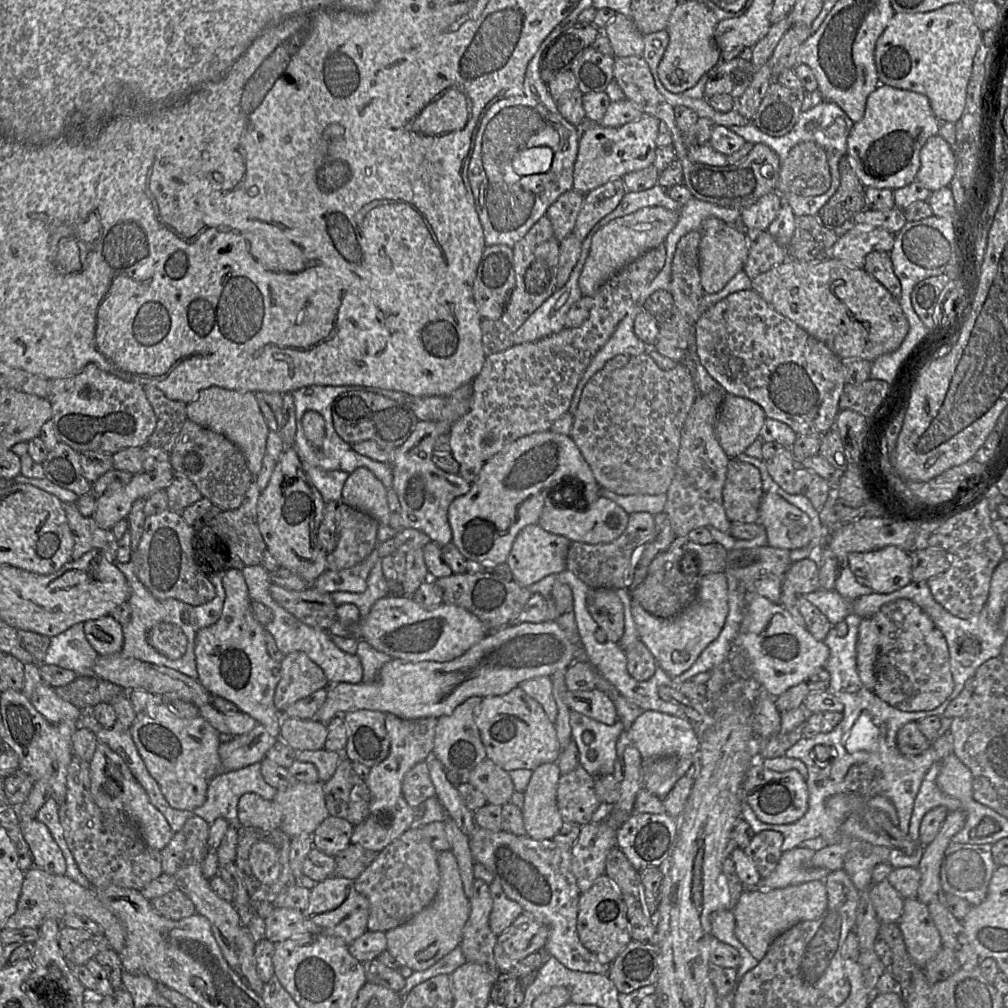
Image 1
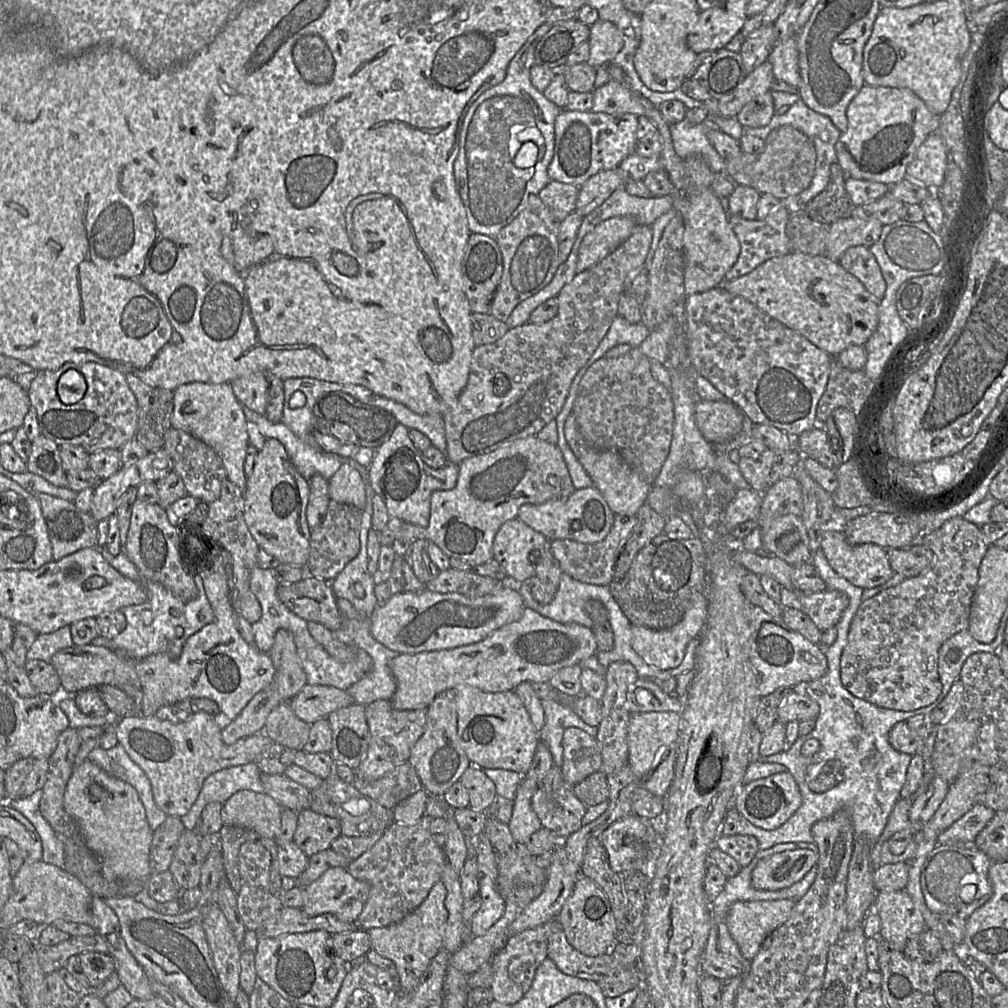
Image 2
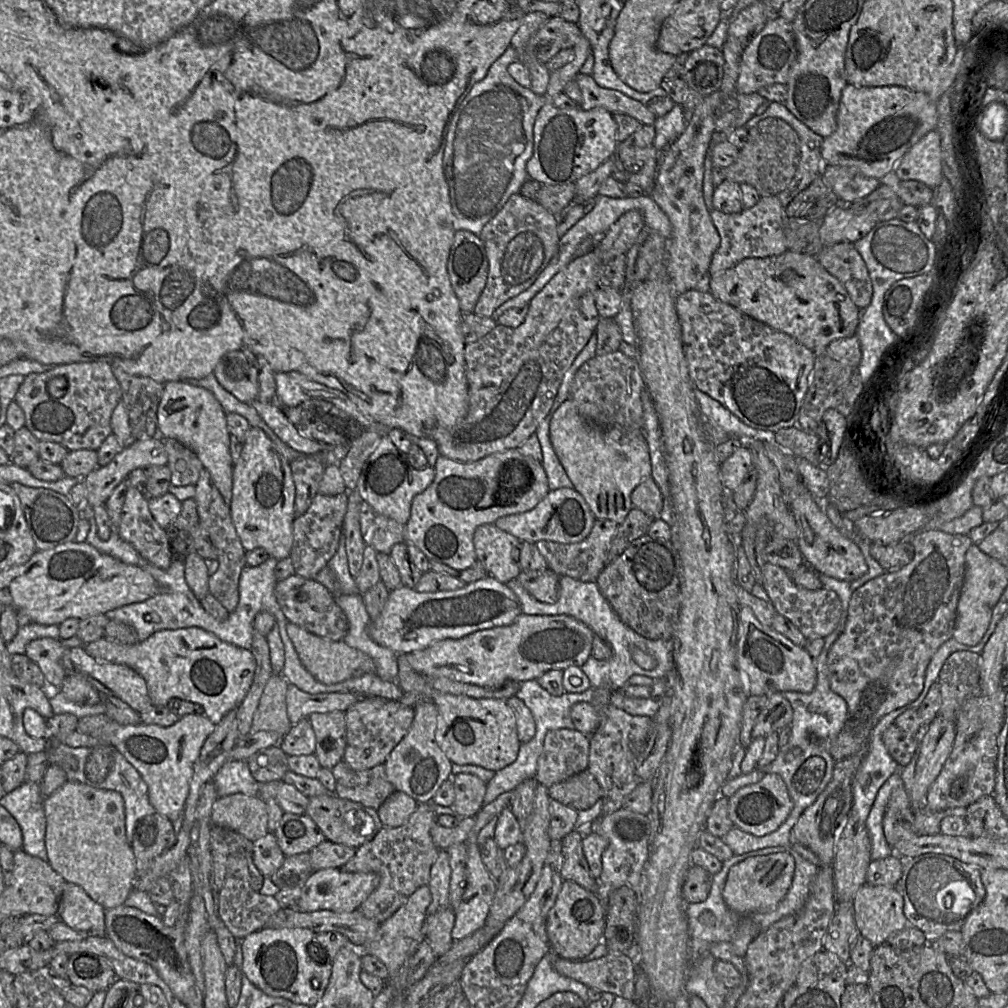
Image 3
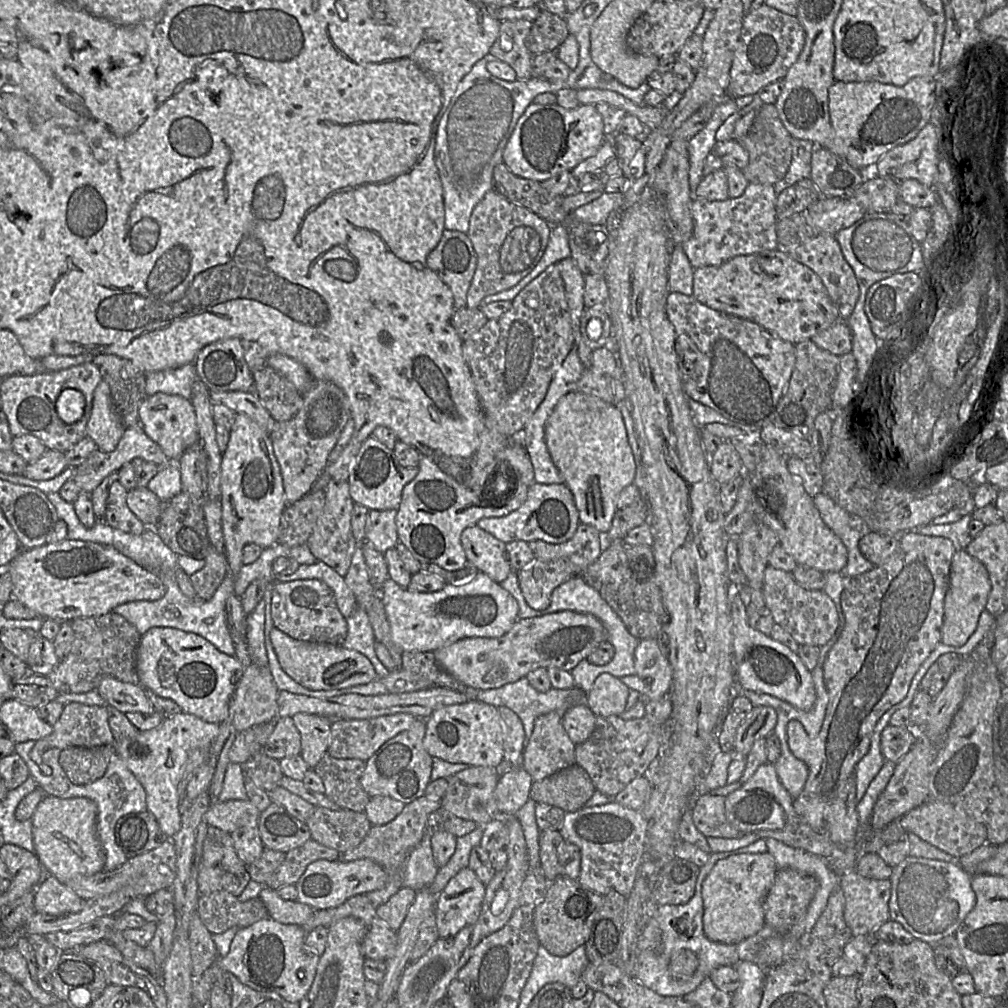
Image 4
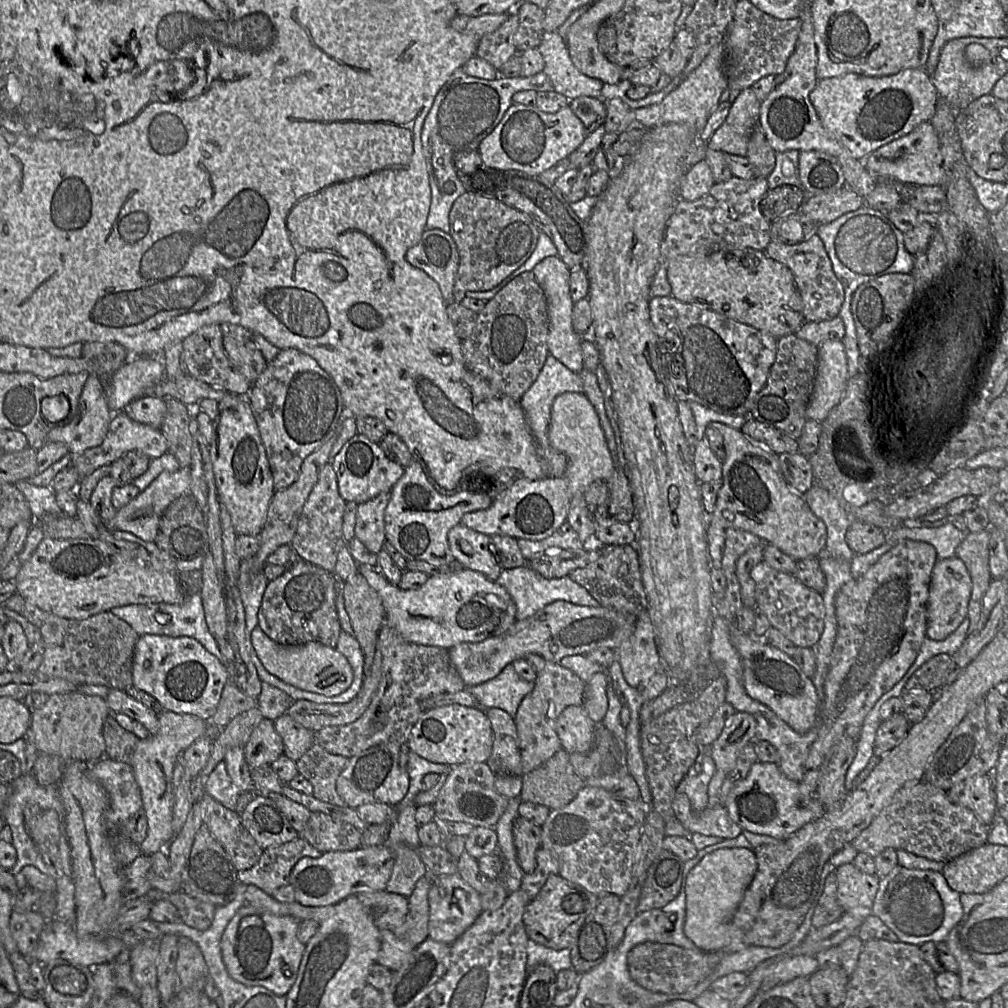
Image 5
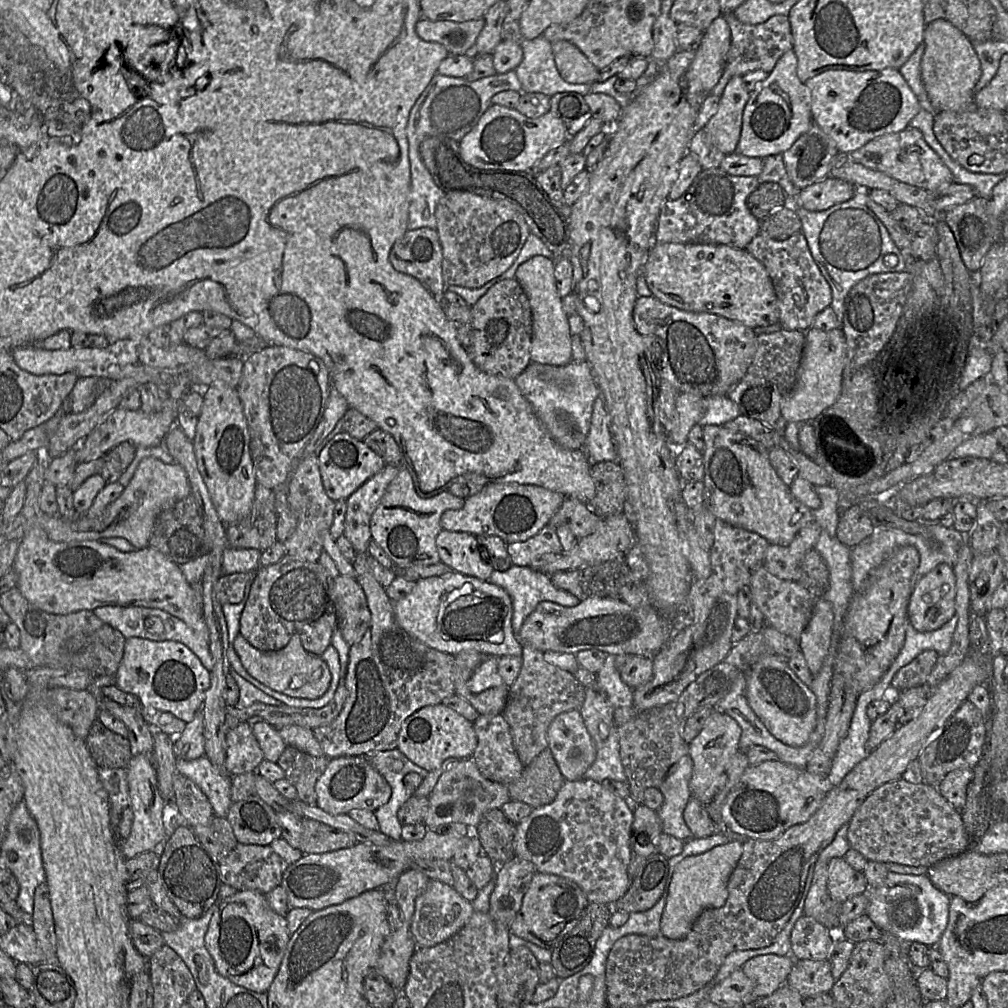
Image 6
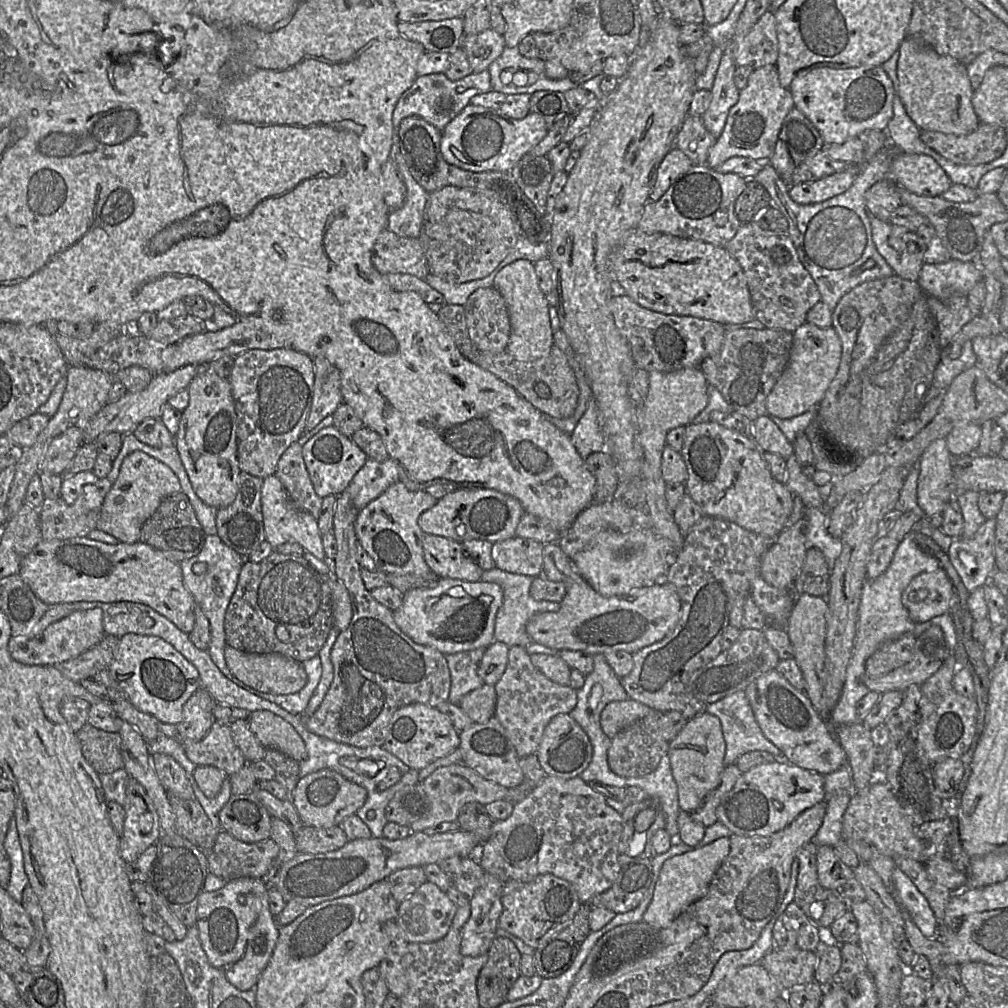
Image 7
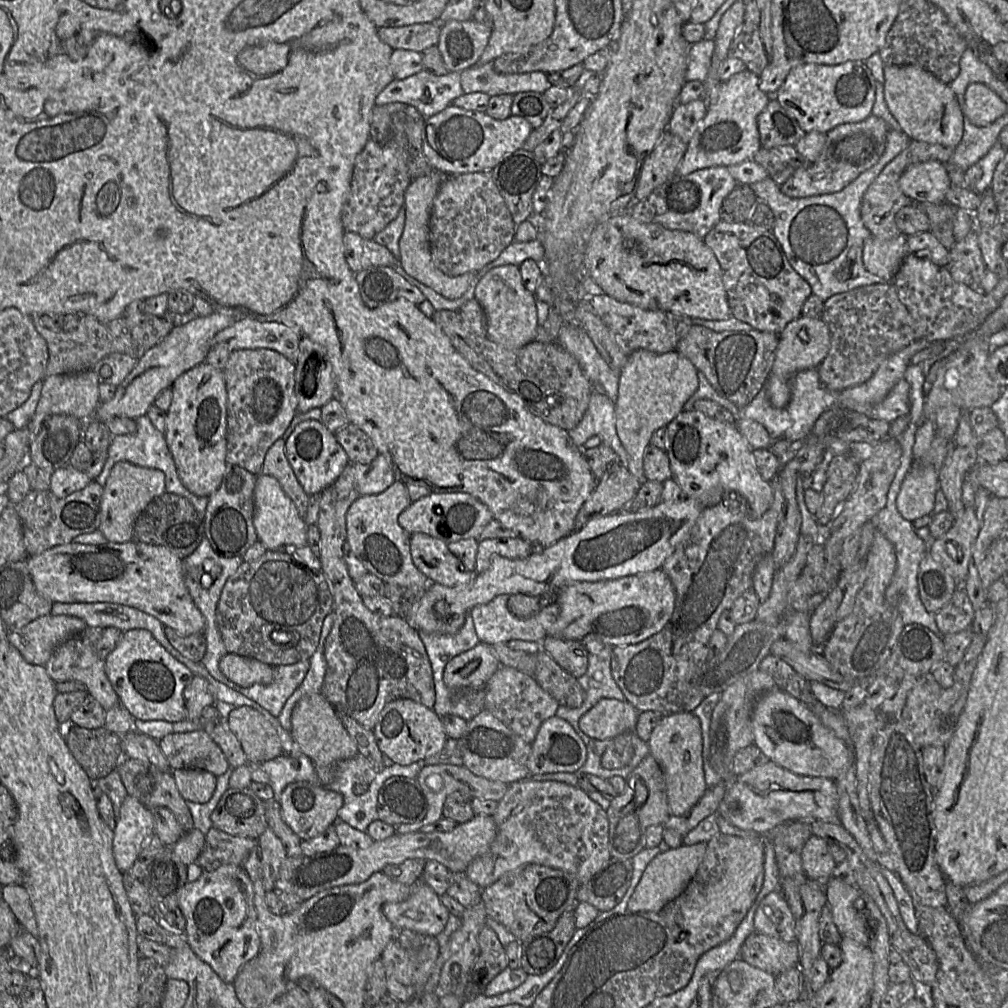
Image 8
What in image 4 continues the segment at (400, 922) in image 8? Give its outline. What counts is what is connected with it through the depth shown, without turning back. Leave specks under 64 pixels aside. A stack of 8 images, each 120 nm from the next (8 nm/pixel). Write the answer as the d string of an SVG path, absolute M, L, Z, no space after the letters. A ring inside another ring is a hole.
M468 867L461 869L447 882L437 894L435 902L439 938L452 937L477 921L485 889L486 885Z

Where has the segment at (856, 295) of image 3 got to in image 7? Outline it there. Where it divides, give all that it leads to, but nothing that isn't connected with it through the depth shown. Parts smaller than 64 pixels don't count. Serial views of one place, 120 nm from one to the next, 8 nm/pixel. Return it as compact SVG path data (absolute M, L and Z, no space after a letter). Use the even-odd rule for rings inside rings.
M754 222L743 223L724 247L740 264L749 288L755 319L766 328L794 332L806 323L808 311L821 294L810 273L801 263L790 236L767 234Z

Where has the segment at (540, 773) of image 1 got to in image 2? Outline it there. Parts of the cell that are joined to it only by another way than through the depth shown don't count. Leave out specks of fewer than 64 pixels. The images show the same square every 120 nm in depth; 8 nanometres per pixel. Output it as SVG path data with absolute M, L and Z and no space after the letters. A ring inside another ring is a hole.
M524 779L517 789L513 801L513 811L507 823L513 839L525 844L531 836L542 828L537 814L532 809L532 798L539 785L534 779Z

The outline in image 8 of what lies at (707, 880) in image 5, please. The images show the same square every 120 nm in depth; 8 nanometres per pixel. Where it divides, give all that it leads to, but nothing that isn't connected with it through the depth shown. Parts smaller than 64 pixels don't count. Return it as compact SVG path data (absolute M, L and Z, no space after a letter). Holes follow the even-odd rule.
M707 843L682 845L671 848L655 856L645 868L633 894L628 901L628 910L632 912L661 910L667 903L677 898L695 876L705 855Z

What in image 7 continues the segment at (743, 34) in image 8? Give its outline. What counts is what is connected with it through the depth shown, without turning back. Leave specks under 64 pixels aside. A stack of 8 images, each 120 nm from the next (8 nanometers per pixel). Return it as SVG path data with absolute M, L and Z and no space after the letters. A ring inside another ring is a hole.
M767 11L755 23L739 43L730 43L736 66L754 69L775 65L778 58L776 20L772 11Z

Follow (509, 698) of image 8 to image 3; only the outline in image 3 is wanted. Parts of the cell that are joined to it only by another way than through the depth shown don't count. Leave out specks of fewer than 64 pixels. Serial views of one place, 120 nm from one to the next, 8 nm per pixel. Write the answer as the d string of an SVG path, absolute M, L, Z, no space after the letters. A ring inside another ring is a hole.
M570 729L551 730L545 736L533 779L548 788L587 770L588 760L589 736Z

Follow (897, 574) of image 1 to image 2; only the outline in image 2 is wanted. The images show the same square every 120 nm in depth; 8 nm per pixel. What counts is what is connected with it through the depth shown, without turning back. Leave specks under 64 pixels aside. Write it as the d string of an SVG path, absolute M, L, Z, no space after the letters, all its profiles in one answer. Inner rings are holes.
M824 531L821 536L820 549L838 575L862 589L878 587L895 574L890 566L885 548L872 543L851 545L840 531Z

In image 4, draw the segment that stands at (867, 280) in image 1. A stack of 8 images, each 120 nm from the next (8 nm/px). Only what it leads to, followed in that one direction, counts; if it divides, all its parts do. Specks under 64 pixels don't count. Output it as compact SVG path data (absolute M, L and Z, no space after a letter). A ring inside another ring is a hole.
M783 249L740 255L718 266L696 268L692 296L714 310L751 320L793 344L811 340L818 332L842 321L820 277Z

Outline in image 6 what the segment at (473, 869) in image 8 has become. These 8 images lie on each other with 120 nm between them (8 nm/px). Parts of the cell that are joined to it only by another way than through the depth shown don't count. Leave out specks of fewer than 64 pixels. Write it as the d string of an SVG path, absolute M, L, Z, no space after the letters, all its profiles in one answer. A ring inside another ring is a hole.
M585 778L566 781L552 803L534 808L528 817L516 824L515 857L532 862L537 872L573 881L590 903L613 905L625 894L630 883L628 865L632 852L633 809L629 799L617 796L597 781Z

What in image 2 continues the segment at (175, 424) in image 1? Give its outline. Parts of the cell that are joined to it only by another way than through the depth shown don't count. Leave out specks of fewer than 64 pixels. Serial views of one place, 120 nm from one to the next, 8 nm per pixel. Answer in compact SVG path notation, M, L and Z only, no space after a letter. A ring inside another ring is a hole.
M125 373L137 400L138 424L134 439L149 452L164 448L165 435L171 427L173 392L152 387L132 373Z

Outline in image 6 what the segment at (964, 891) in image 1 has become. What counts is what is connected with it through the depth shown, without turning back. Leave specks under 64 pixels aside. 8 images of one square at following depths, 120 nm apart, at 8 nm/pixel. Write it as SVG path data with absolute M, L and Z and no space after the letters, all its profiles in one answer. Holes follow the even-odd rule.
M888 871L883 884L869 888L865 894L868 899L865 914L882 931L899 938L907 949L913 942L937 946L948 924L951 896L939 890L927 875Z

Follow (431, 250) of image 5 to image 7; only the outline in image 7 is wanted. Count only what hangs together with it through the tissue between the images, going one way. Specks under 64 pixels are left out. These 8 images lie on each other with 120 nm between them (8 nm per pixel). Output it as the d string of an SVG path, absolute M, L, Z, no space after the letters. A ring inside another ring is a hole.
M388 230L375 242L372 263L382 275L406 273L424 280L430 274L420 237L402 237Z

